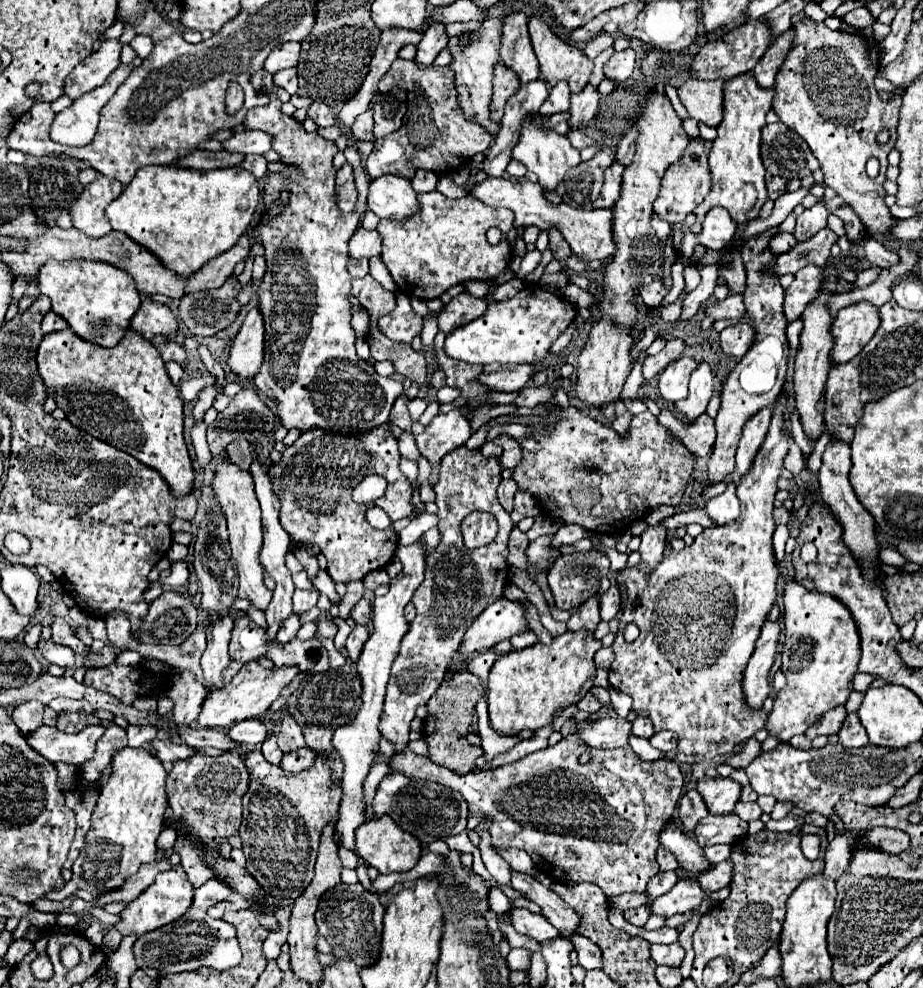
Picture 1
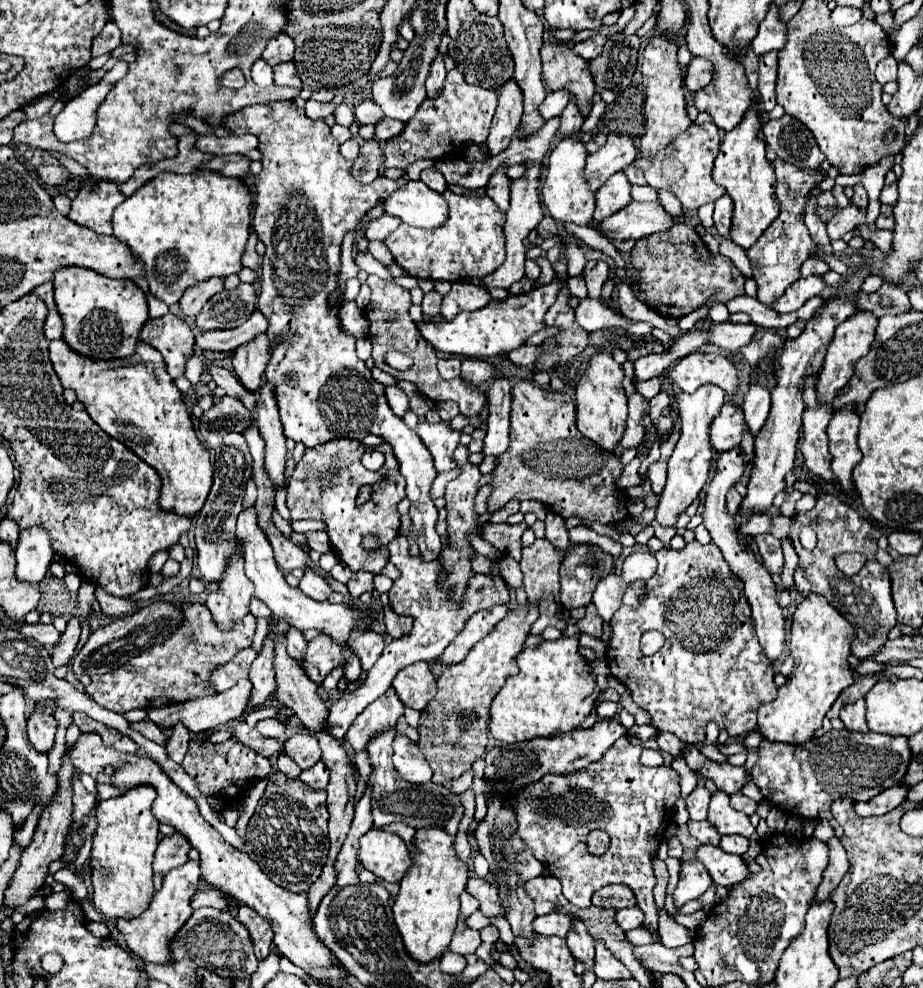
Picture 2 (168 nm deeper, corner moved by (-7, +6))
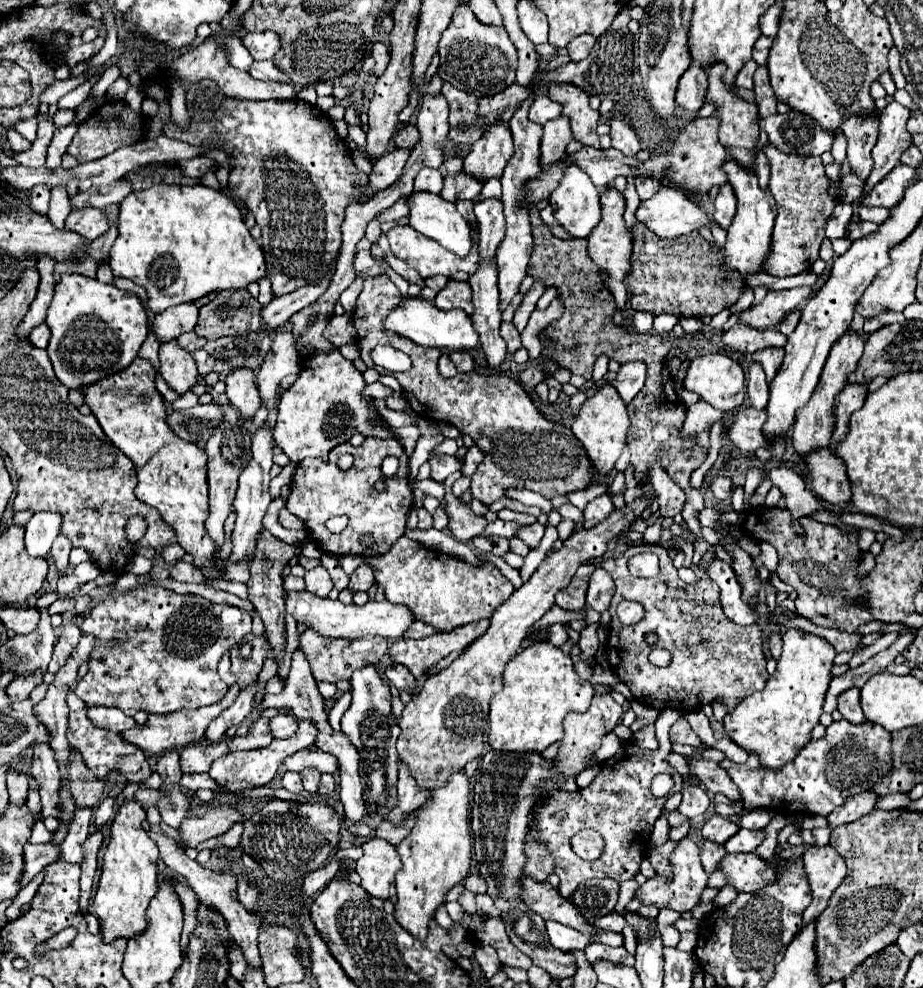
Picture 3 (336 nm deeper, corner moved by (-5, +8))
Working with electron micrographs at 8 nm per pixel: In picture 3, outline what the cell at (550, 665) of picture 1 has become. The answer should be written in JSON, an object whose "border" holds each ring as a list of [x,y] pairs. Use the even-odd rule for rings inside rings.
{"border":[[[538,642],[524,648],[518,656],[514,656],[504,670],[502,676],[504,684],[498,694],[494,694],[490,702],[490,732],[488,744],[494,750],[502,752],[544,752],[550,744],[558,742],[564,736],[562,720],[568,712],[584,712],[590,706],[594,696],[594,688],[590,682],[582,680],[572,666],[570,656],[566,656],[560,648],[552,646],[550,642]]]}

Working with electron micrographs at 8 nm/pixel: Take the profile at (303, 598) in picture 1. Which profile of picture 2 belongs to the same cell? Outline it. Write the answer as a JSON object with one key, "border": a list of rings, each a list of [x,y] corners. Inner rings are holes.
{"border":[[[314,572],[304,574],[304,578],[300,580],[300,590],[312,600],[328,600],[328,596],[332,594],[332,588],[328,586],[328,582]]]}

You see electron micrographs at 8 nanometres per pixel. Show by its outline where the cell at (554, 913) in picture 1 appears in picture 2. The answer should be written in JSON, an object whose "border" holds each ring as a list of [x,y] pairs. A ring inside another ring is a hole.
{"border":[[[572,920],[572,932],[566,936],[568,948],[574,958],[582,960],[586,964],[586,970],[592,970],[592,960],[594,960],[594,940],[588,936],[588,928],[580,924],[580,920]]]}

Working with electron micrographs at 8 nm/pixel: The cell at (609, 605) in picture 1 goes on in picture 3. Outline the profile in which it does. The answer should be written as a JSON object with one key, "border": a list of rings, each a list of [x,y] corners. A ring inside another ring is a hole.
{"border":[[[596,568],[590,576],[590,586],[588,586],[588,596],[586,602],[590,608],[596,612],[604,612],[610,606],[610,600],[614,596],[614,582],[610,574],[602,568]]]}

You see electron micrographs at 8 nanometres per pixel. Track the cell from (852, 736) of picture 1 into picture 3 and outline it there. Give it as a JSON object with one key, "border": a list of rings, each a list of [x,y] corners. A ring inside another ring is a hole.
{"border":[[[850,688],[838,696],[838,710],[852,724],[862,724],[866,720],[862,714],[862,708],[860,708],[860,690],[858,688]]]}

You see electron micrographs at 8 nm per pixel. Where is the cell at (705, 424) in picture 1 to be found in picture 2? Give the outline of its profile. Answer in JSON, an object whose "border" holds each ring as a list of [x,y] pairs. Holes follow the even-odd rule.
{"border":[[[724,404],[724,408],[718,412],[716,420],[712,420],[712,424],[708,428],[710,444],[718,452],[730,450],[740,444],[744,430],[746,430],[744,414],[740,410],[736,410],[732,404]]]}

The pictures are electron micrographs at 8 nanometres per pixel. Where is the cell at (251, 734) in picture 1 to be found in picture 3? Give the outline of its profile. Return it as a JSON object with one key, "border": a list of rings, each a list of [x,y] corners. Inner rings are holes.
{"border":[[[278,714],[270,720],[270,730],[274,738],[290,738],[298,730],[298,720],[288,714]]]}

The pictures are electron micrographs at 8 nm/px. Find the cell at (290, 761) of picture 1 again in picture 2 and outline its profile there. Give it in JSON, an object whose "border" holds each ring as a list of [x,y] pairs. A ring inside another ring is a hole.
{"border":[[[320,760],[320,762],[316,762],[312,768],[302,770],[300,780],[302,780],[304,784],[308,784],[310,788],[314,788],[314,790],[322,790],[322,788],[326,788],[326,784],[328,784],[328,780],[330,780],[330,772],[328,772],[326,764],[322,764],[322,760]]]}

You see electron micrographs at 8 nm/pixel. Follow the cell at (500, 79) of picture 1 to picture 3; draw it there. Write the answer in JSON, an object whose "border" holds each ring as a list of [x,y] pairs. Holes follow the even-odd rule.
{"border":[[[494,124],[490,126],[490,130],[482,136],[482,140],[474,142],[470,152],[464,156],[464,174],[476,178],[478,182],[488,182],[490,178],[502,178],[502,170],[506,166],[506,162],[510,160],[510,154],[512,154],[512,138],[510,138],[510,128],[508,124]]]}

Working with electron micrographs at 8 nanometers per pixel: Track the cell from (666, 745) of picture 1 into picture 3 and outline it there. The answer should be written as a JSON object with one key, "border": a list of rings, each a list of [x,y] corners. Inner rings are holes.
{"border":[[[848,720],[832,722],[820,740],[810,740],[794,762],[788,762],[782,770],[766,770],[760,766],[754,754],[748,756],[744,764],[734,764],[722,760],[722,768],[730,774],[734,784],[742,792],[742,802],[746,810],[752,808],[772,808],[774,814],[820,814],[828,816],[838,808],[848,796],[866,792],[876,780],[892,768],[890,754],[890,732],[882,726],[864,722],[852,724]]]}

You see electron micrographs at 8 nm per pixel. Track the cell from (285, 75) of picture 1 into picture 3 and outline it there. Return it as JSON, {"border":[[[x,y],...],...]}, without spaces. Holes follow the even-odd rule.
{"border":[[[254,62],[248,70],[248,74],[252,78],[258,78],[258,80],[274,80],[274,82],[290,82],[290,78],[280,72],[274,62]]]}

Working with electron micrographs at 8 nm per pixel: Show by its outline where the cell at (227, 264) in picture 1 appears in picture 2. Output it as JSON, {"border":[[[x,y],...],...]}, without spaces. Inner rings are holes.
{"border":[[[214,276],[212,280],[204,280],[204,284],[194,284],[180,298],[180,310],[184,316],[196,316],[204,302],[212,298],[212,294],[224,290],[224,276]]]}

